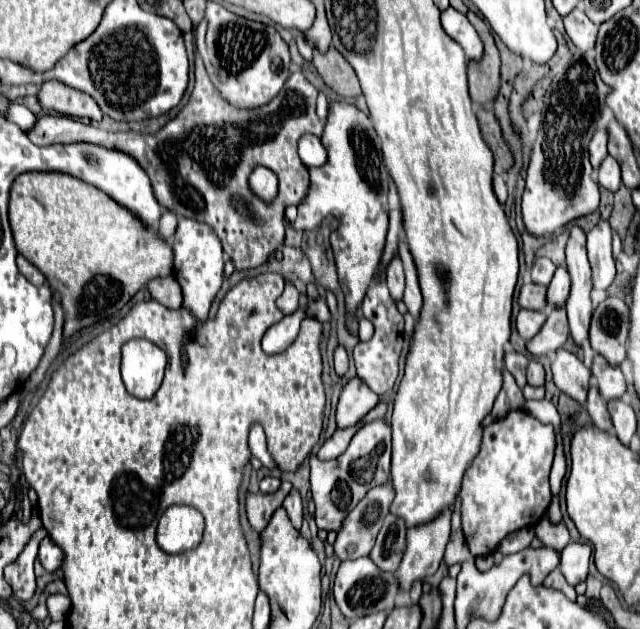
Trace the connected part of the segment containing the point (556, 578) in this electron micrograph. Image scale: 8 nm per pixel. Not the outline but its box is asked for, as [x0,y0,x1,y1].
[544,568,576,600]

